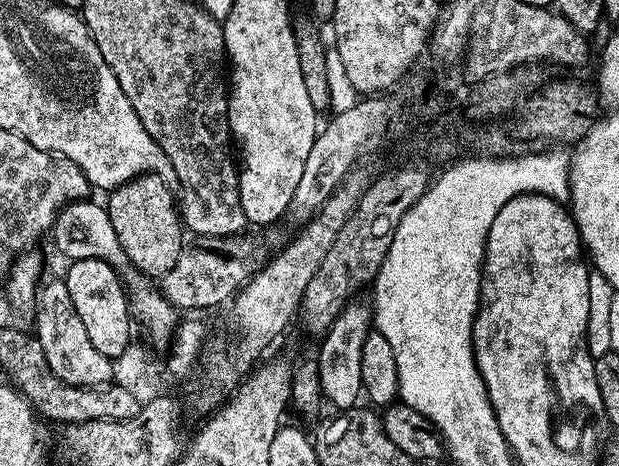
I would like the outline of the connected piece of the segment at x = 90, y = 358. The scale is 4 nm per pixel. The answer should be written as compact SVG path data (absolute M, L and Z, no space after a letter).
M65 278L48 279L41 284L36 295L36 334L44 349L44 357L48 357L48 365L52 365L52 373L56 373L56 377L60 377L60 381L68 385L100 388L107 386L114 378L115 360L104 357L104 353L99 353L93 347L88 332L80 322L80 316L76 314L76 305L72 305L72 296L68 294Z

